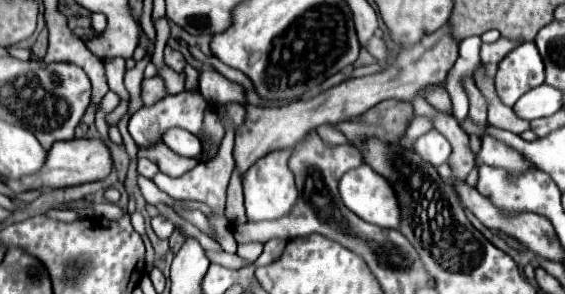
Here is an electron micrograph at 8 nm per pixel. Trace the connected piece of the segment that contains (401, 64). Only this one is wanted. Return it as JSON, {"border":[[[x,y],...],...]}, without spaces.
{"border":[[[443,25],[437,33],[431,33],[421,43],[401,49],[399,55],[395,57],[395,61],[389,63],[387,69],[381,73],[345,79],[343,83],[323,91],[317,97],[295,101],[291,105],[277,107],[277,109],[261,109],[261,107],[245,105],[245,109],[247,109],[245,127],[239,127],[235,131],[235,149],[233,149],[235,167],[241,175],[241,179],[245,177],[247,169],[251,165],[255,165],[261,157],[265,157],[273,151],[279,151],[279,149],[295,147],[301,139],[305,139],[305,135],[309,131],[313,131],[315,127],[319,127],[323,123],[335,125],[345,117],[363,115],[365,111],[369,111],[371,107],[381,103],[383,99],[391,99],[391,97],[409,101],[409,103],[419,103],[419,97],[417,97],[419,89],[425,85],[431,85],[431,83],[443,83],[447,73],[451,71],[453,63],[457,61],[457,55],[459,55],[459,43],[455,39],[451,39],[451,35],[447,33],[447,25]]]}

